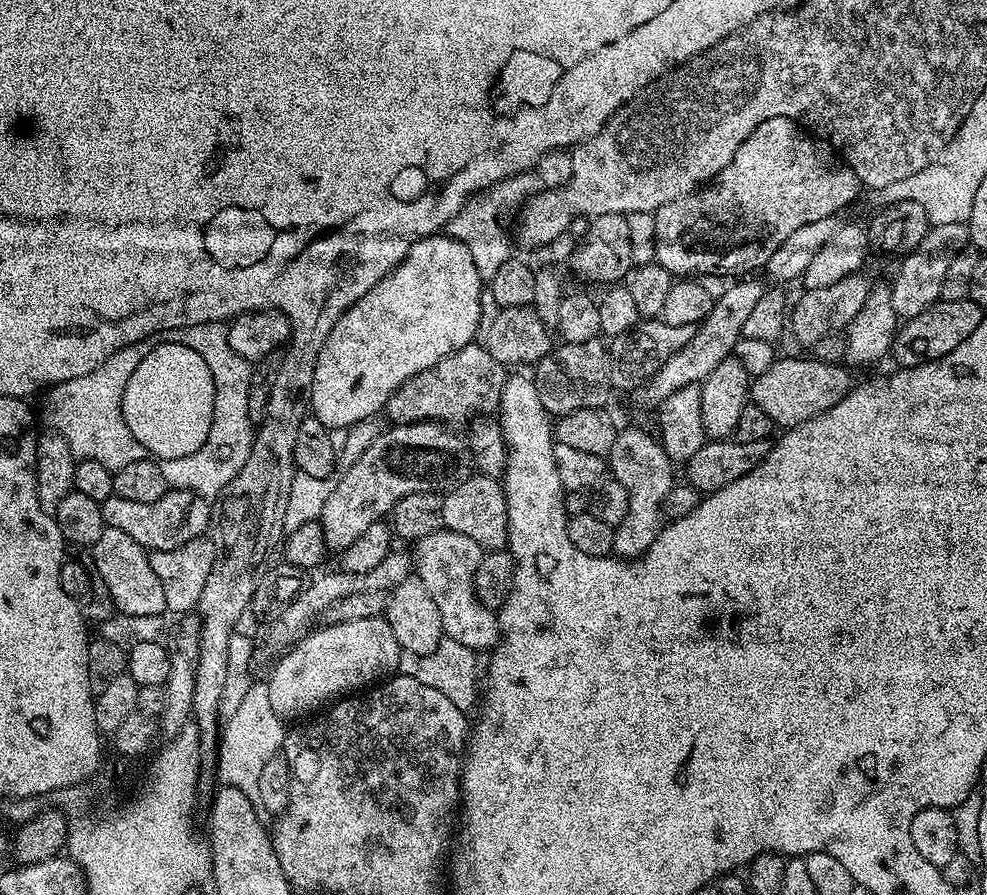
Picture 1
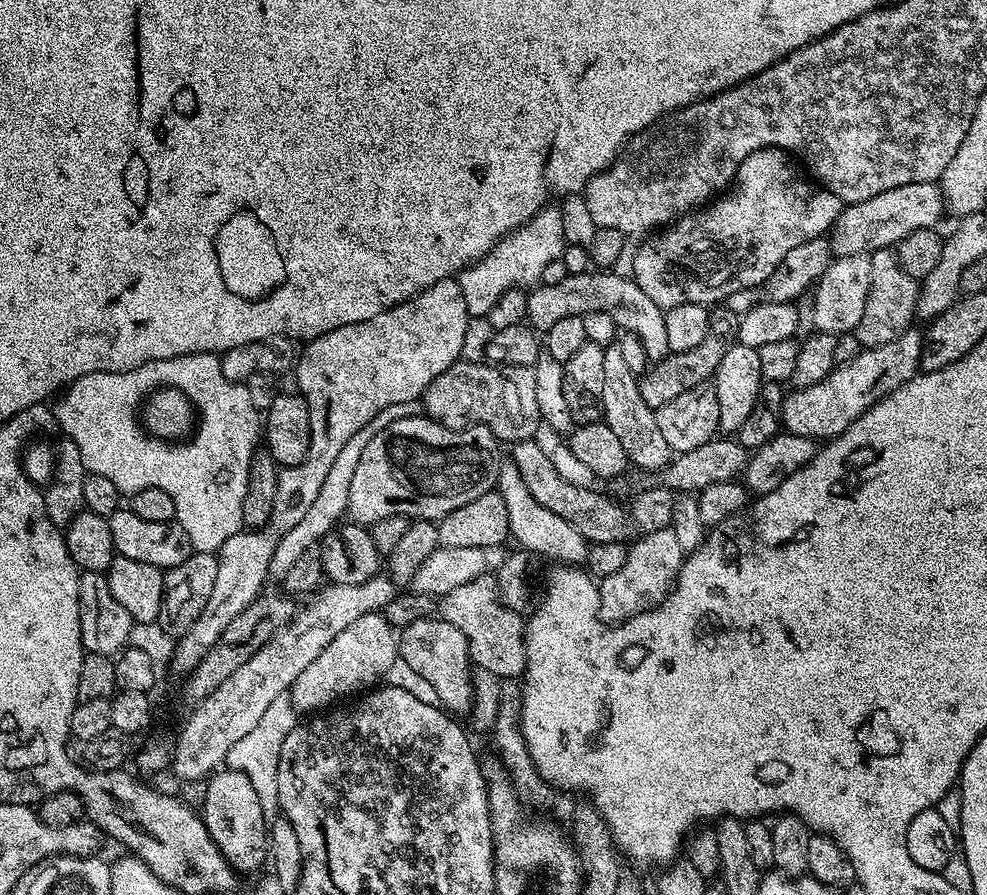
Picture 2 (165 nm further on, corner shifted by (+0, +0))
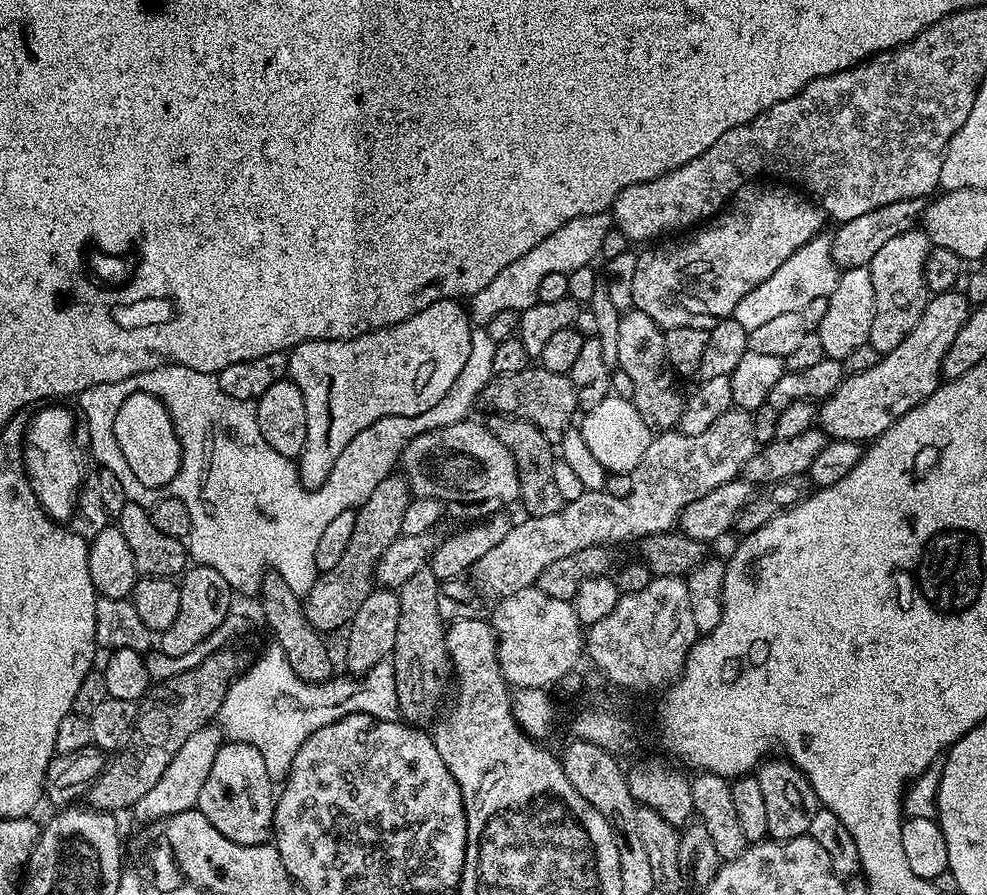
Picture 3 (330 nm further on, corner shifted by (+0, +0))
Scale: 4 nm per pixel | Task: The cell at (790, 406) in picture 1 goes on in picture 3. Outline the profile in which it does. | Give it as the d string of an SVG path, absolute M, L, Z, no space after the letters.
M963 291L935 293L929 299L922 318L918 318L918 326L914 326L914 330L910 330L910 334L902 338L899 346L883 353L878 366L870 366L870 370L862 370L862 374L845 375L843 382L834 390L834 394L830 394L822 401L818 408L818 424L827 437L833 440L871 442L882 435L891 424L896 424L898 418L902 418L914 406L930 398L942 383L940 367L946 358L946 350L950 350L950 342L958 338L958 330L966 326L969 311L968 297Z

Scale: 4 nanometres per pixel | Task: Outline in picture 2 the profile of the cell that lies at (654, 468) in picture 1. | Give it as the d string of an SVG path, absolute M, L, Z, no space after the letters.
M672 527L643 533L636 545L628 548L626 562L614 574L599 581L600 619L605 624L621 624L624 620L658 607L672 591L676 575L684 564L686 553L678 546L678 537Z

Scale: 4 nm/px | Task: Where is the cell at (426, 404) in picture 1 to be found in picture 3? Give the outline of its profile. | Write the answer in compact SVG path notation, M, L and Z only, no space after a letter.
M529 366L505 376L494 375L483 390L482 404L501 416L517 416L529 420L538 426L538 430L542 430L544 440L548 442L559 442L570 427L568 419L578 412L576 388L572 384L571 375L554 374L539 366Z

